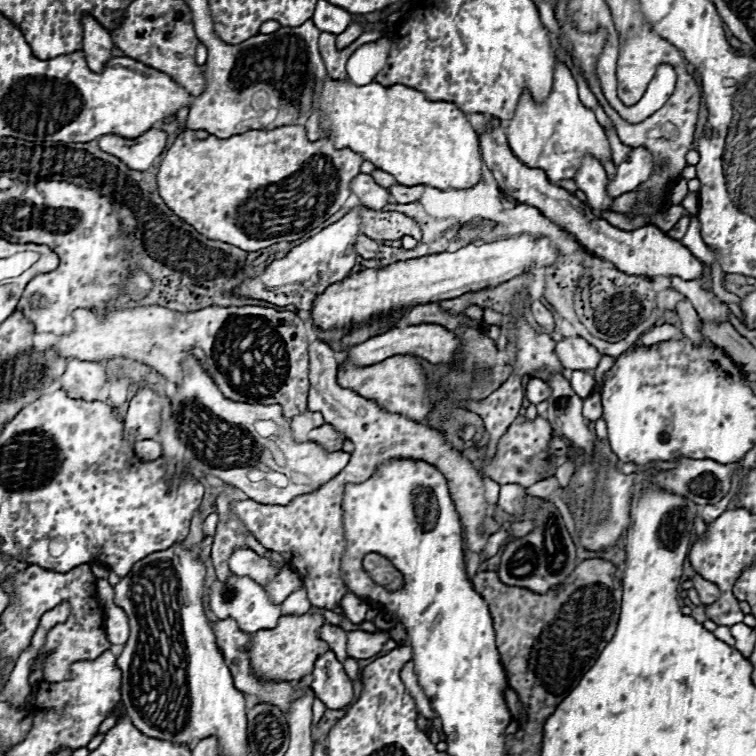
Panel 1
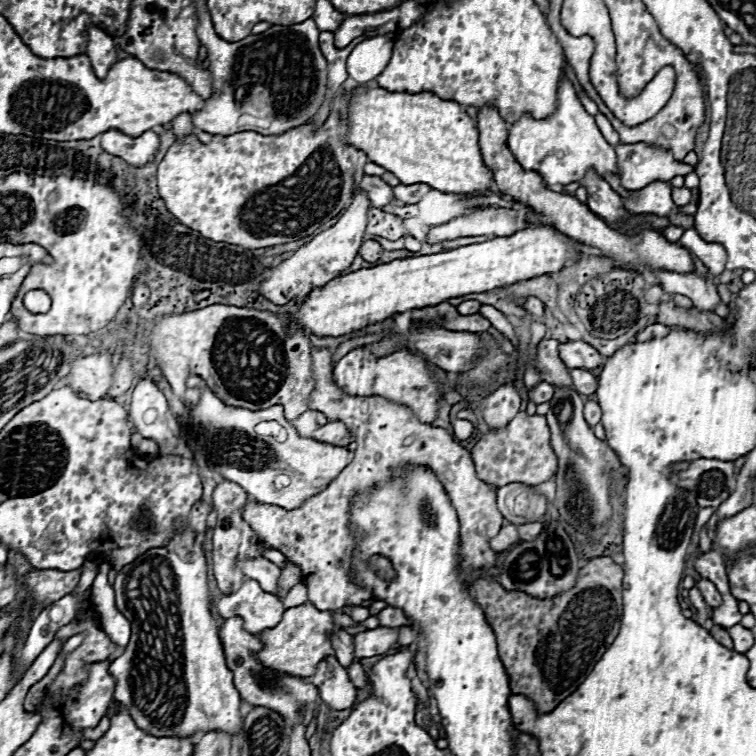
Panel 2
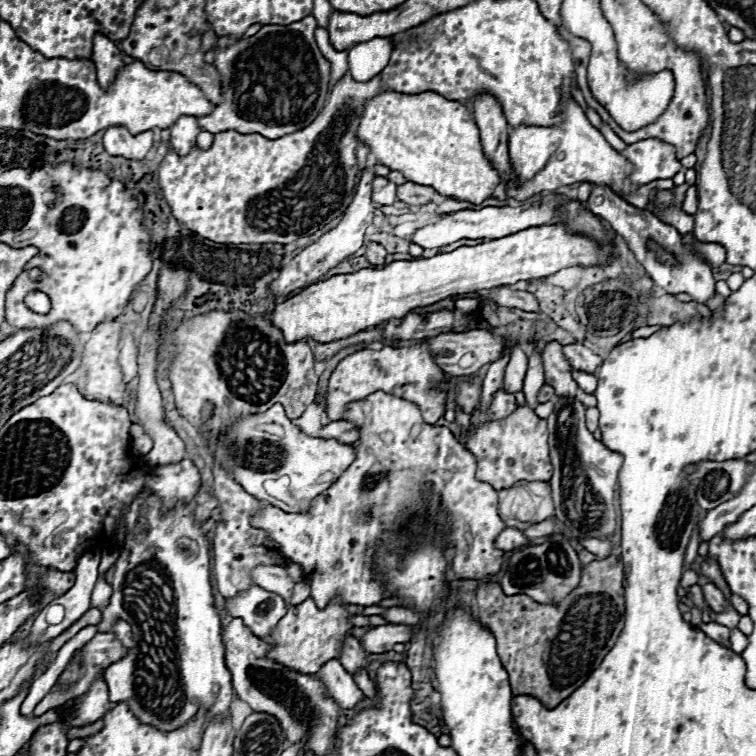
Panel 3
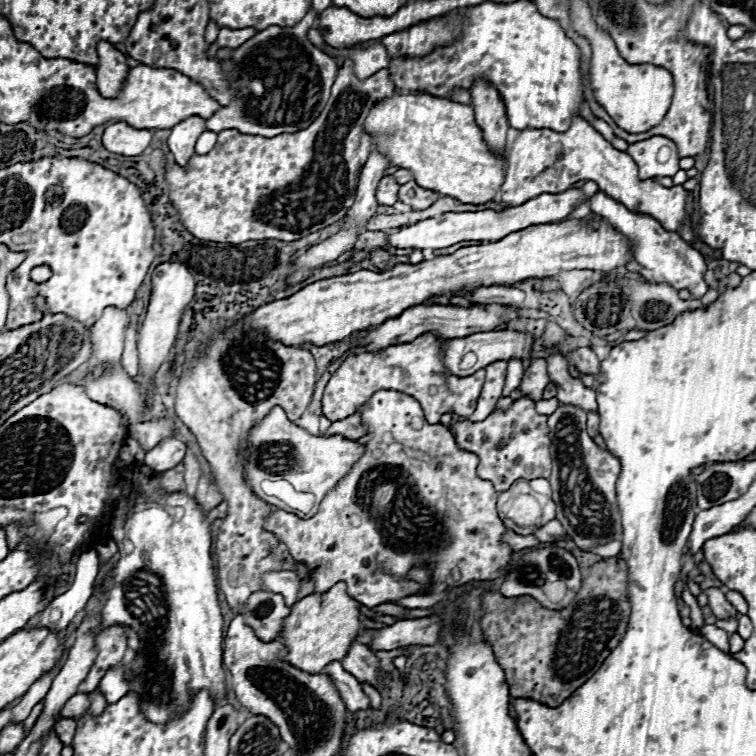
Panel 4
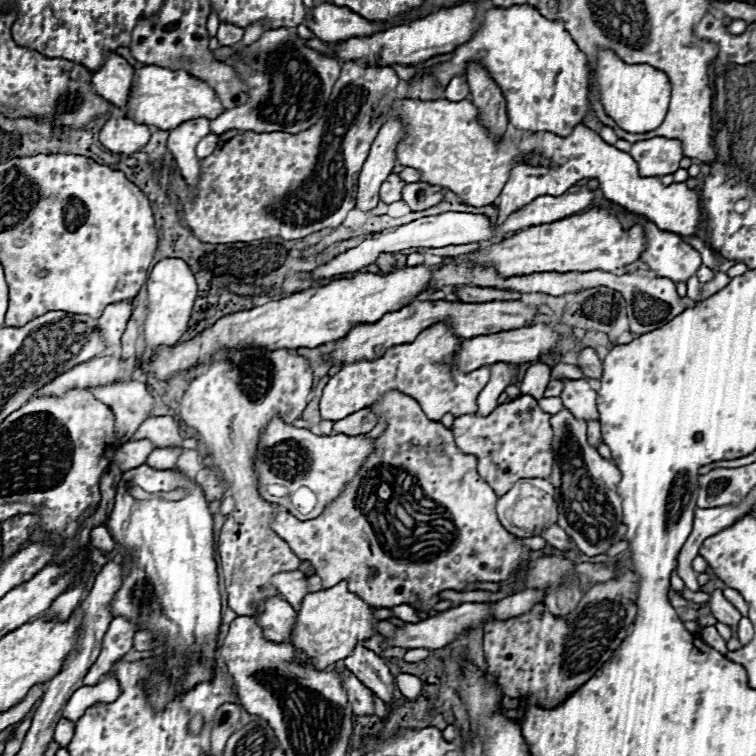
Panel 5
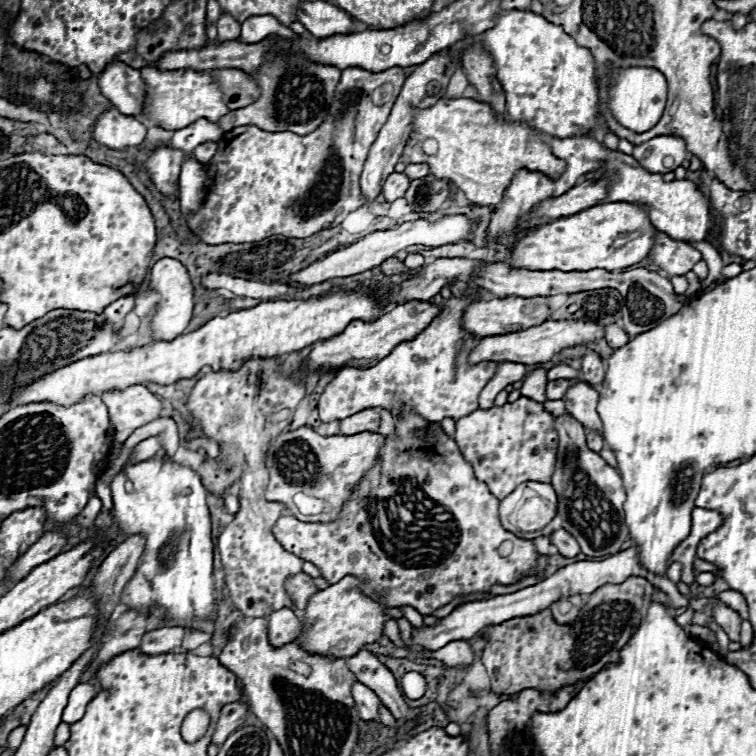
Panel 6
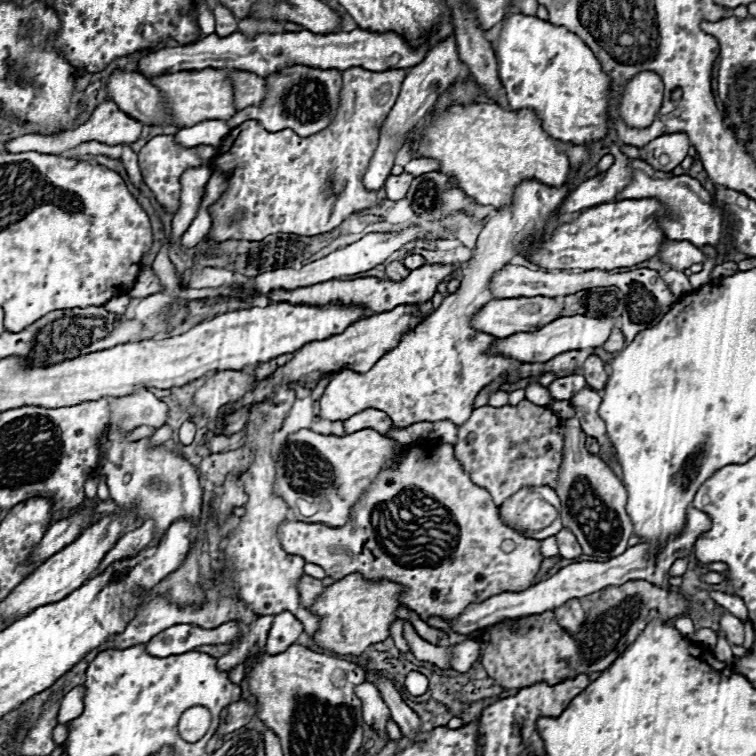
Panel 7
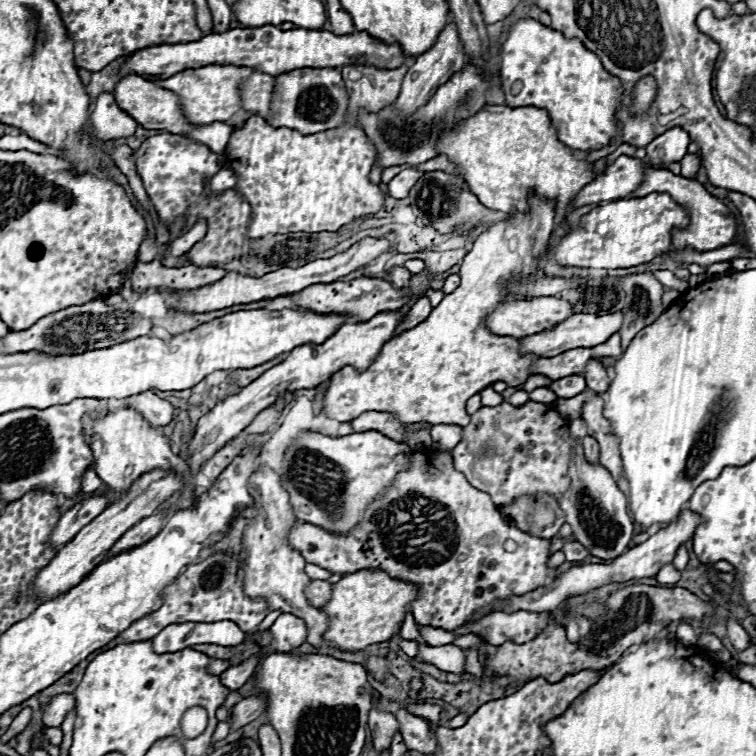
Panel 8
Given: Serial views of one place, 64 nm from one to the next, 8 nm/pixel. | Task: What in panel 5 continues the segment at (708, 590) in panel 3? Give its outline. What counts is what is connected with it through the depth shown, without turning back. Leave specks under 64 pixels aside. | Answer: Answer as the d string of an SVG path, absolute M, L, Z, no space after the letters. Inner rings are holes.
M714 590L714 592L710 594L708 606L710 606L710 610L712 610L712 614L716 616L718 622L724 622L724 624L728 624L728 626L732 626L732 628L736 630L738 620L740 620L742 616L740 616L740 612L722 596L722 590Z

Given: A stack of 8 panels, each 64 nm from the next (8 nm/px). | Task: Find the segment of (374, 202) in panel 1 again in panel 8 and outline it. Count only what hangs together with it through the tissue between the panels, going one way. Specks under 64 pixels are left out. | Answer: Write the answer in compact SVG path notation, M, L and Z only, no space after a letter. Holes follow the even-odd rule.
M402 170L398 176L394 176L390 182L388 182L388 196L400 200L400 198L406 198L410 188L416 184L416 180L422 176L422 172L418 170Z

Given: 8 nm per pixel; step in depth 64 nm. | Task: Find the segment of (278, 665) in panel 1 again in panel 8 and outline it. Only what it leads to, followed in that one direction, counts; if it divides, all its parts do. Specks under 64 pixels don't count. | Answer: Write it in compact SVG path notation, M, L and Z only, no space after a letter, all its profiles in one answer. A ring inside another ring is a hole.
M360 570L342 576L332 588L332 598L320 606L328 614L330 624L324 632L324 640L338 648L340 652L358 652L370 644L386 642L396 636L404 614L410 612L410 602L418 596L414 584L394 580L382 570Z

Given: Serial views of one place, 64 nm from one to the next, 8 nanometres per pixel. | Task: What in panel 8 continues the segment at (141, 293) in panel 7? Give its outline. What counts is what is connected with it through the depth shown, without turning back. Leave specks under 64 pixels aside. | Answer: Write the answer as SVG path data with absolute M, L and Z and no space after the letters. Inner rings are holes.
M156 260L152 262L136 262L132 268L132 290L146 292L148 288L202 288L204 284L214 284L226 276L224 268L214 266L184 266L184 268L162 268Z

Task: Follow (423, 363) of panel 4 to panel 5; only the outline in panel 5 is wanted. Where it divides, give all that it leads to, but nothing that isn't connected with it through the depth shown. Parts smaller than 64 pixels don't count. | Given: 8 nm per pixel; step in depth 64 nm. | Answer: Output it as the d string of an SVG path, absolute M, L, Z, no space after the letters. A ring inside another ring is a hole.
M440 322L426 328L414 342L398 344L386 350L384 356L376 360L358 360L352 364L344 364L338 374L334 374L324 386L324 394L320 400L320 414L324 420L342 420L352 412L358 412L380 400L380 394L388 390L400 390L412 396L432 422L440 422L444 414L464 416L476 412L476 398L486 386L490 378L490 366L482 366L470 374L456 372L454 382L454 366L452 354L458 348L460 338L452 336L450 328Z

